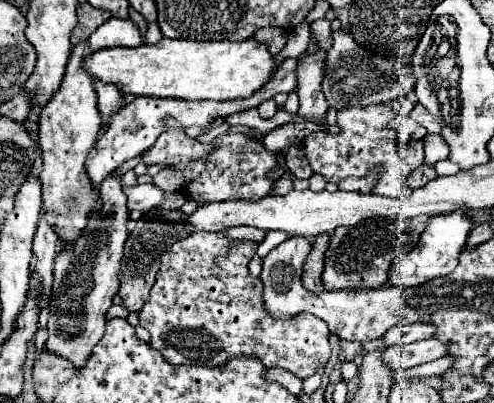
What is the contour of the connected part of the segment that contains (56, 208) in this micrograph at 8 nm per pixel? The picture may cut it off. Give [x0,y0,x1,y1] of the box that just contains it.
[39,44,107,246]

